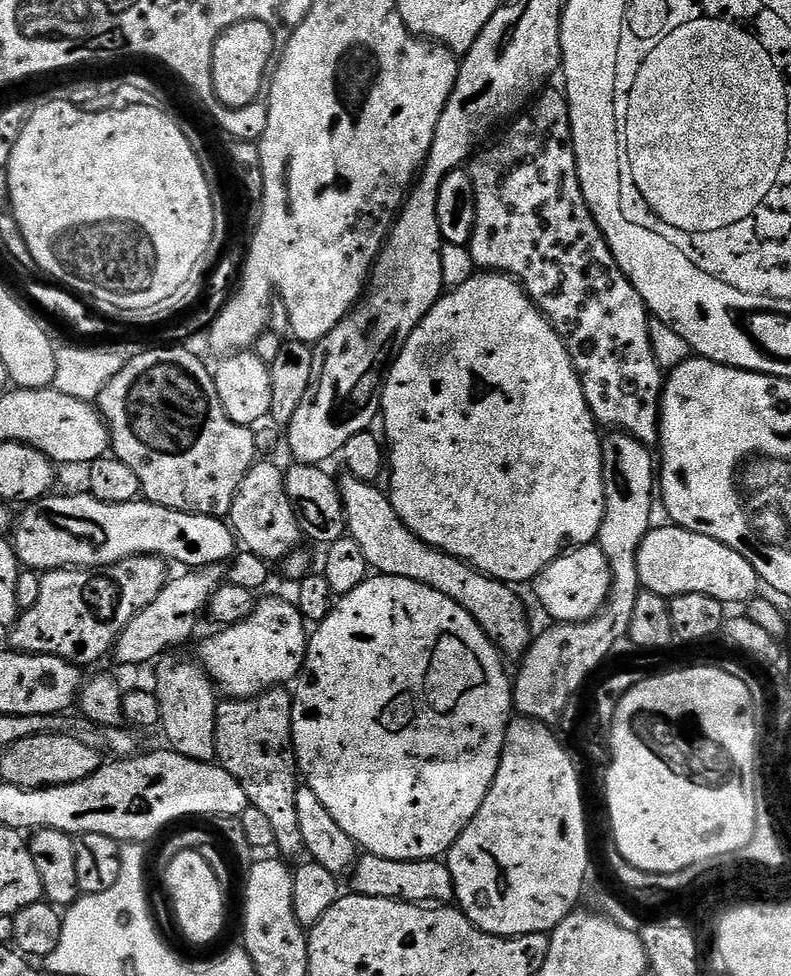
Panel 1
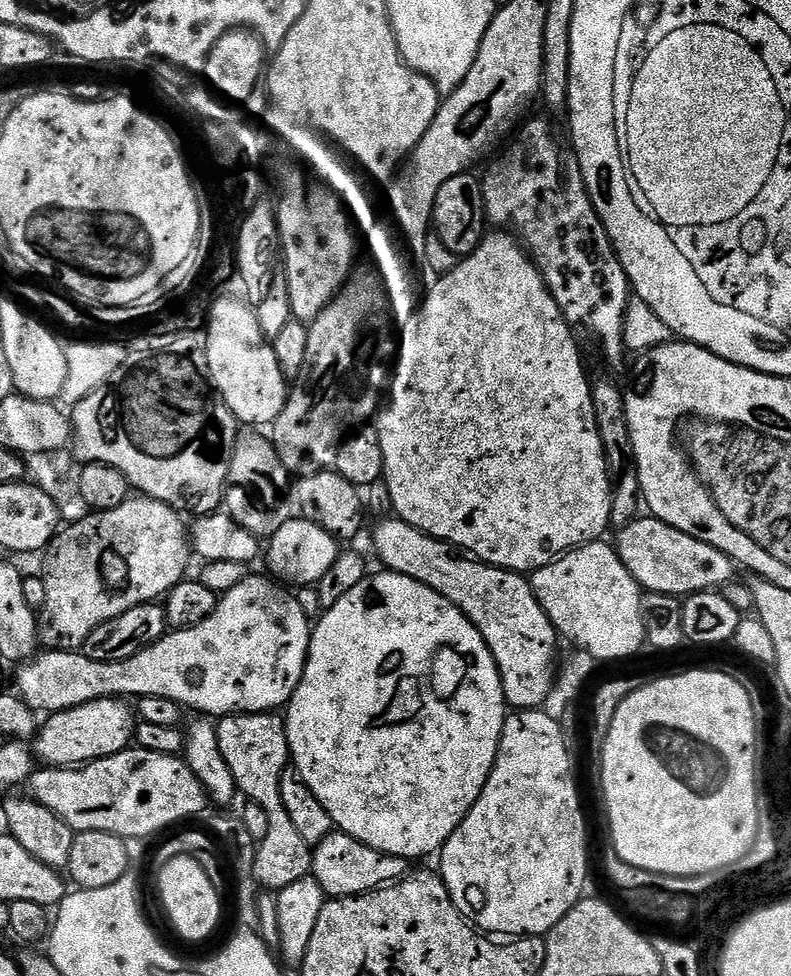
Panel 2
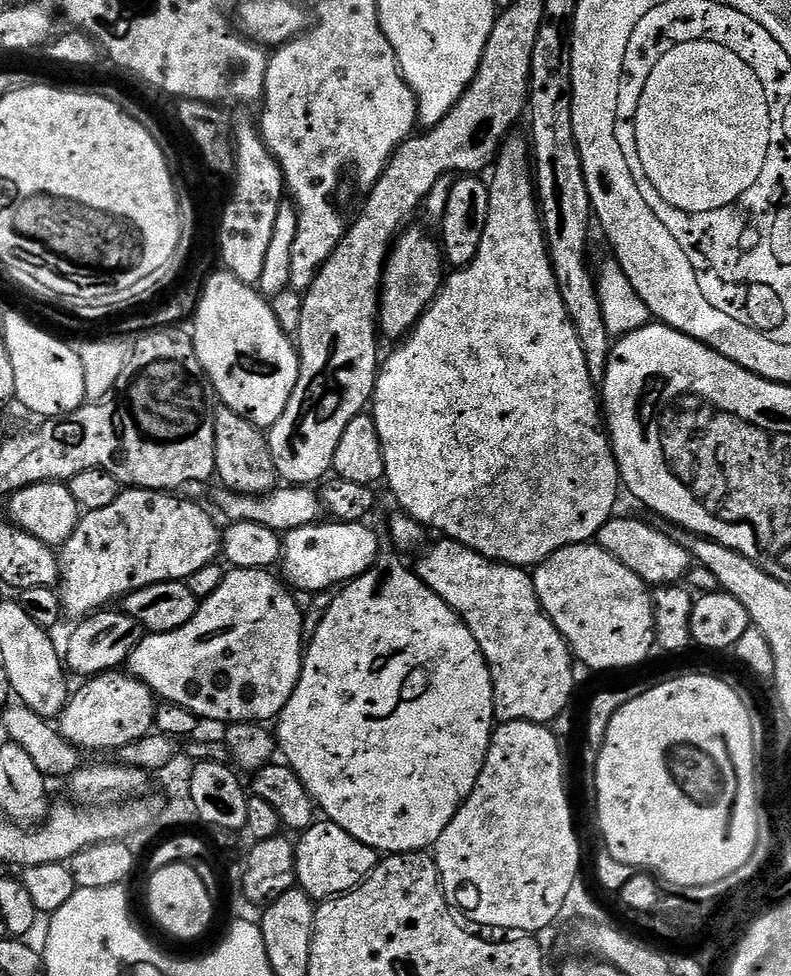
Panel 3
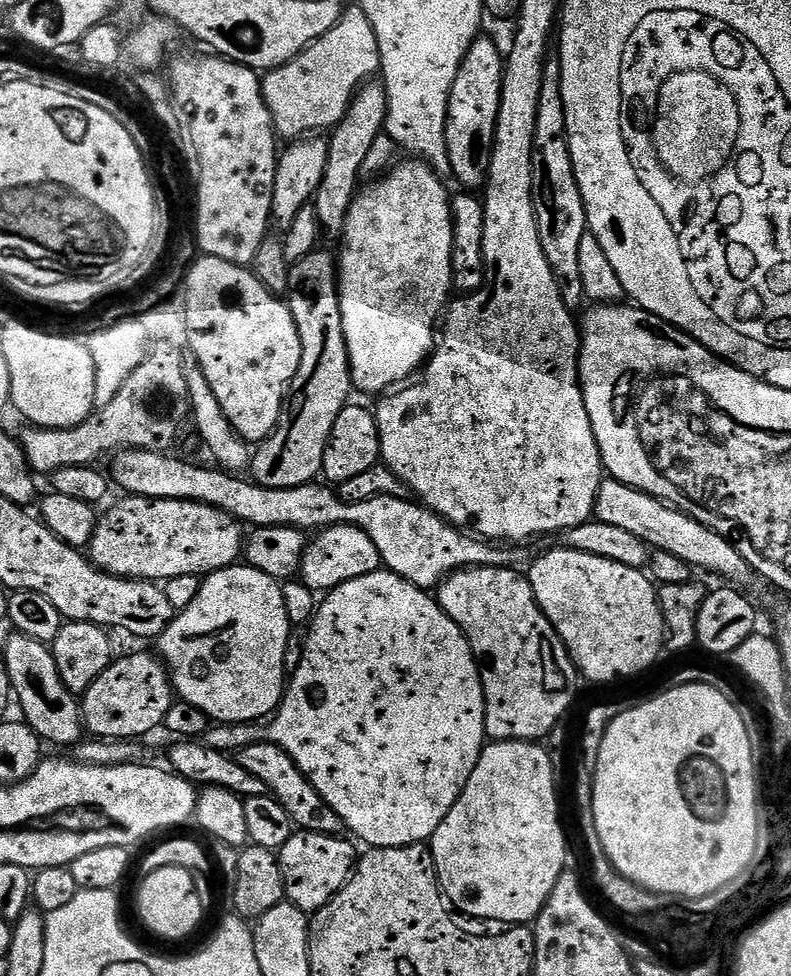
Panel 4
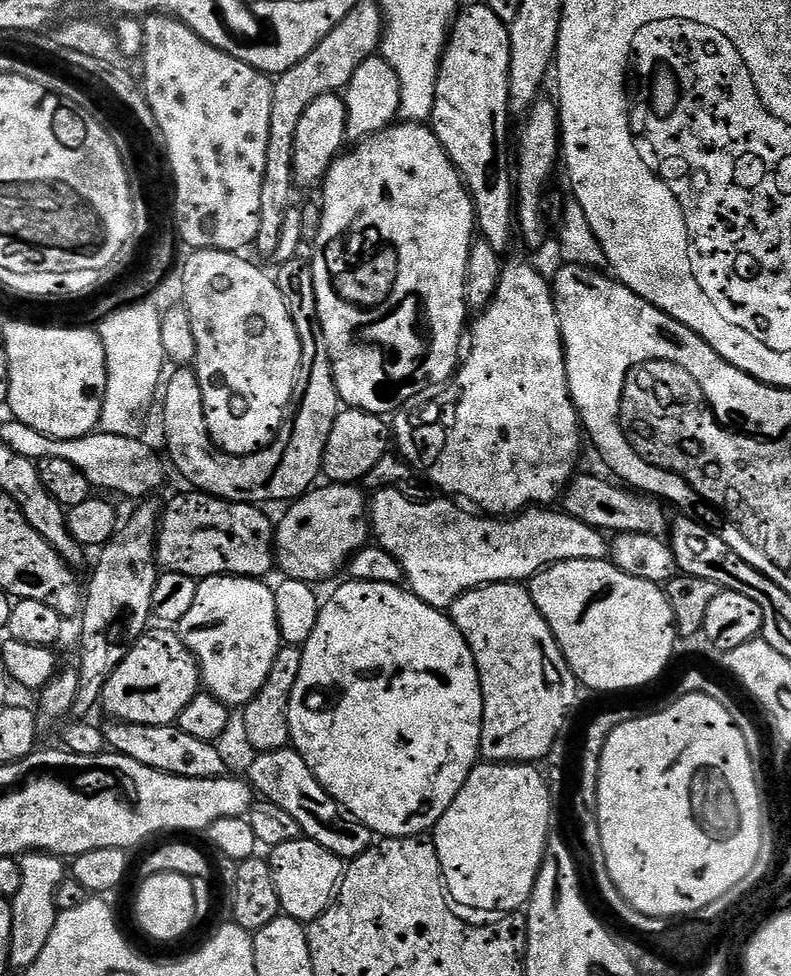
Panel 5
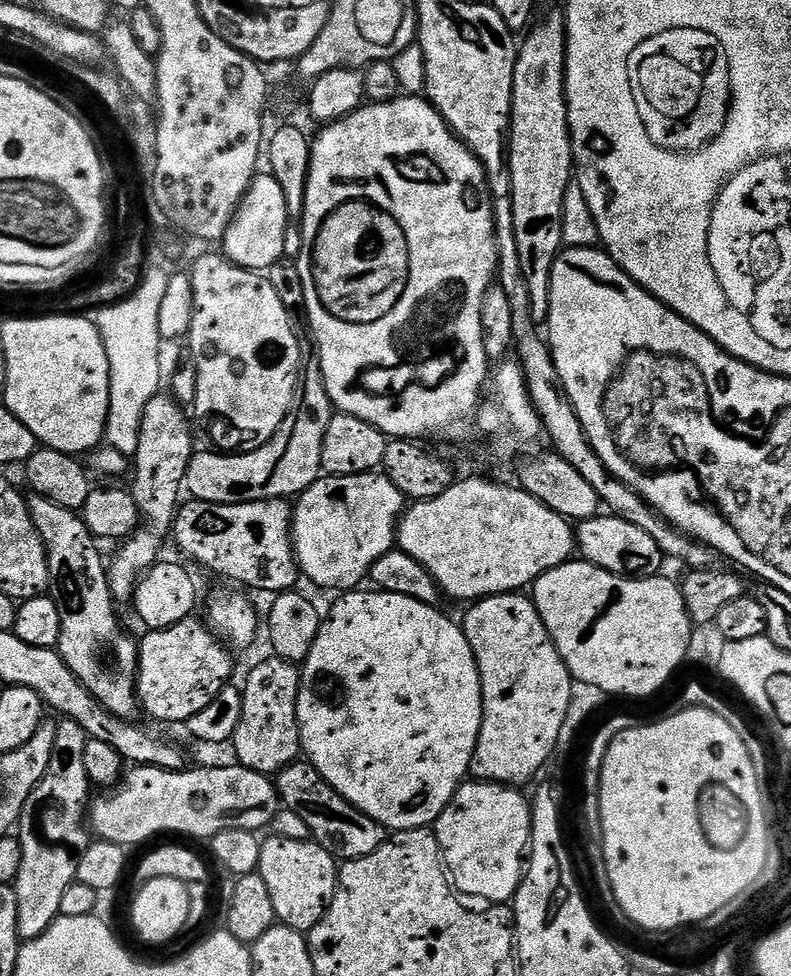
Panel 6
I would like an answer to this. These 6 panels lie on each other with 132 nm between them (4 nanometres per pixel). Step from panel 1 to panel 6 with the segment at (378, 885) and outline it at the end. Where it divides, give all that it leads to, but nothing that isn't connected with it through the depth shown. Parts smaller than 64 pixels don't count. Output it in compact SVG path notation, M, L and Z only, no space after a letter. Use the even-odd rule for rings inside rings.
M275 834L262 843L262 858L258 869L262 882L270 890L274 914L285 928L307 934L322 919L338 887L338 861L321 844L312 840L282 838Z

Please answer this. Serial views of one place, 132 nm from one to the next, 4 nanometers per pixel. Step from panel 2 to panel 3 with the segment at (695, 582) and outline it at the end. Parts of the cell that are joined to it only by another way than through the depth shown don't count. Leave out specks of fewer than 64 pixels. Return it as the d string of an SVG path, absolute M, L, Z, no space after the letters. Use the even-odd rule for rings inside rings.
M613 515L612 519L606 522L606 526L598 530L595 543L599 544L602 550L606 550L606 554L618 558L618 562L622 562L626 570L638 574L638 578L649 586L680 584L687 577L694 561L688 555L688 551L676 540L675 535L667 536L644 520L620 515Z

